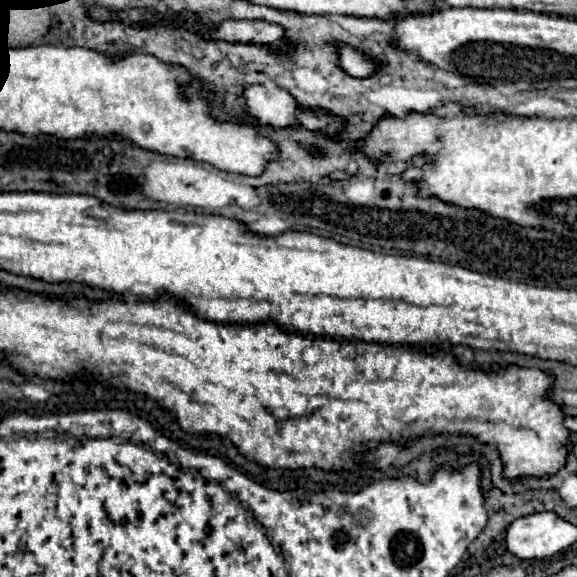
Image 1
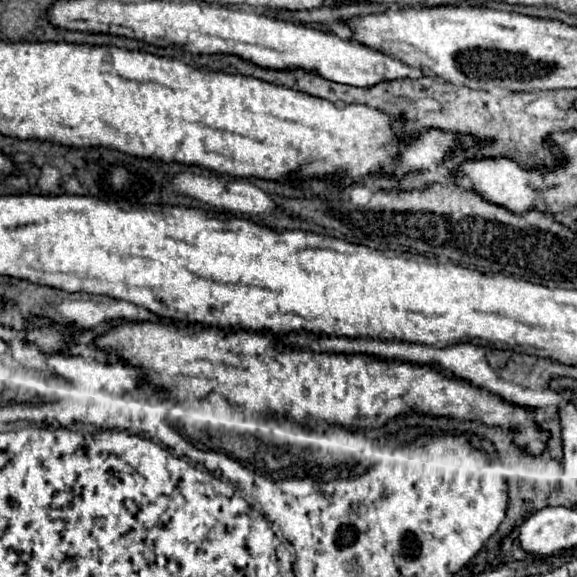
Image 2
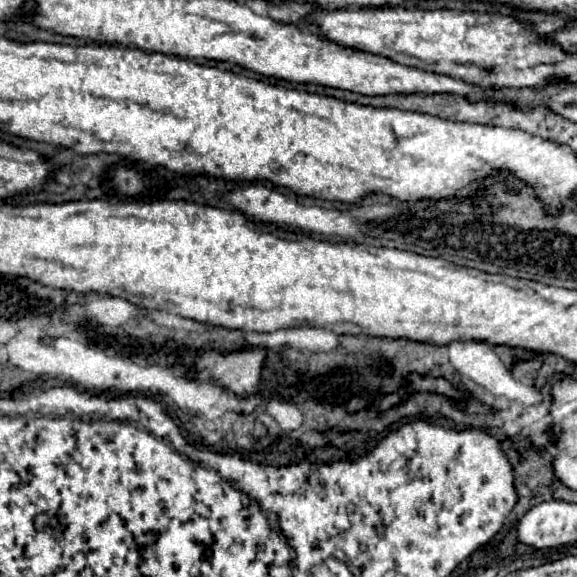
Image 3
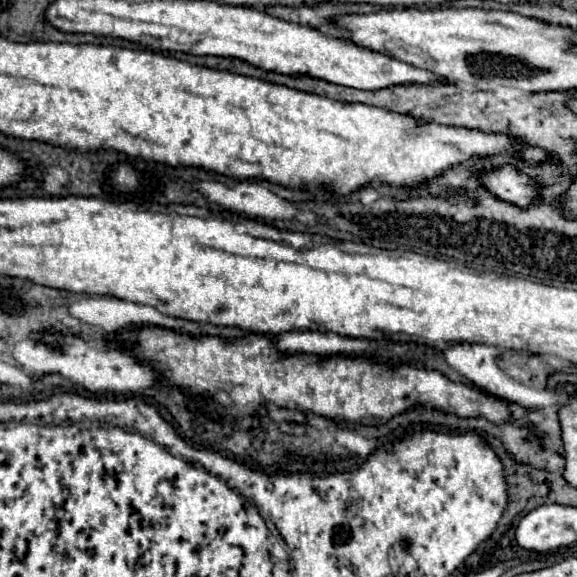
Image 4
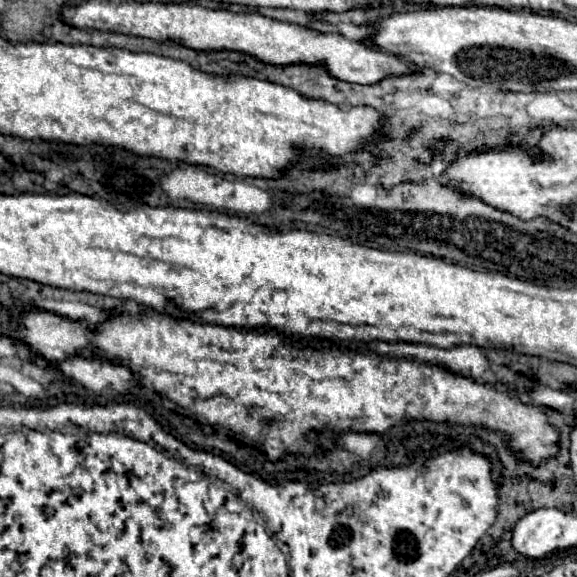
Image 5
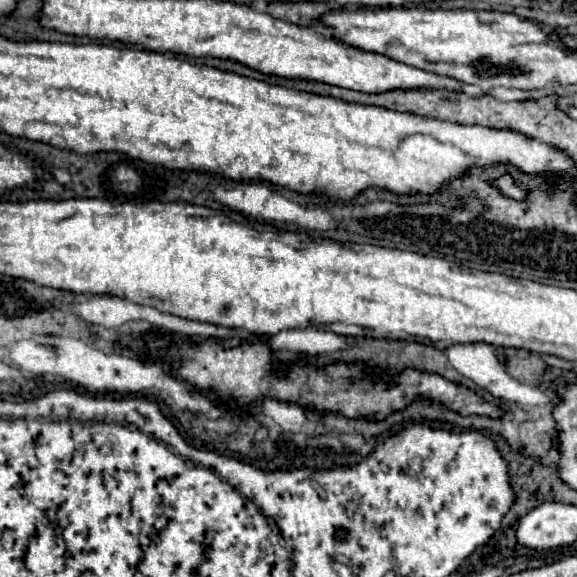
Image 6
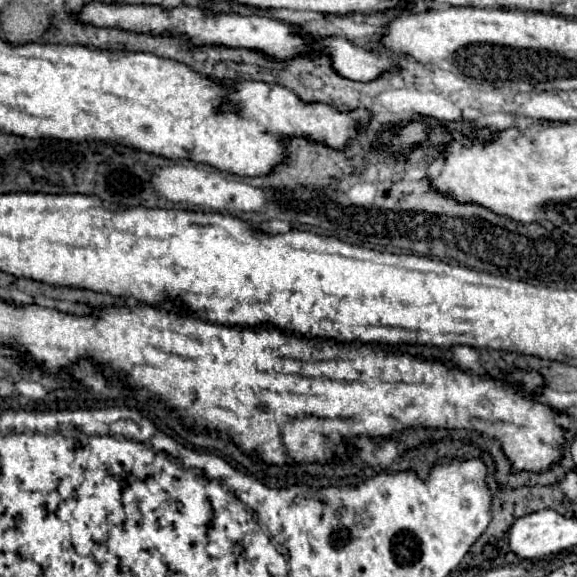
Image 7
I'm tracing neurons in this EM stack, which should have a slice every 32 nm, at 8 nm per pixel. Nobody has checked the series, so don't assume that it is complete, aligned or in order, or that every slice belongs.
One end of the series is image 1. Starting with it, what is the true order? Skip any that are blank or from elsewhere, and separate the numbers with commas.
1, 7, 5, 2, 4, 6, 3

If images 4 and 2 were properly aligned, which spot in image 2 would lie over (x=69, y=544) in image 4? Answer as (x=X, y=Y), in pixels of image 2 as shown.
(x=74, y=545)

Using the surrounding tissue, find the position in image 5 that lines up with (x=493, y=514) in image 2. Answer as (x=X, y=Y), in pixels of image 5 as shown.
(x=488, y=513)

